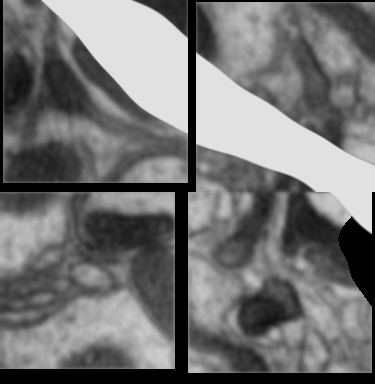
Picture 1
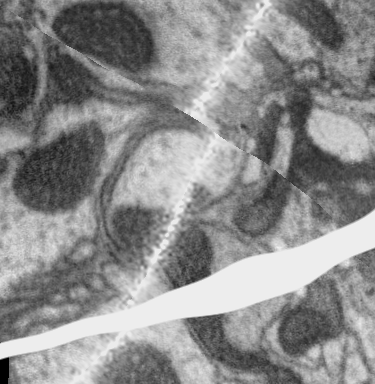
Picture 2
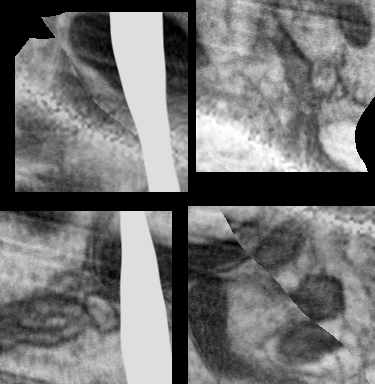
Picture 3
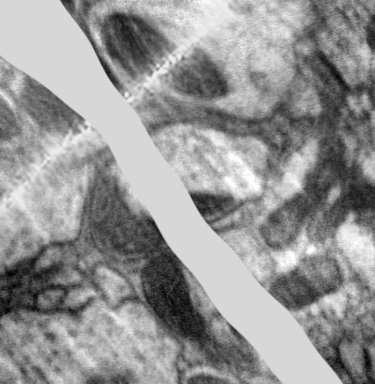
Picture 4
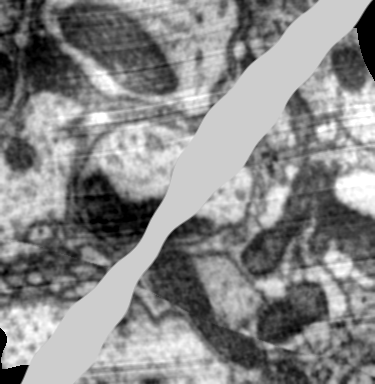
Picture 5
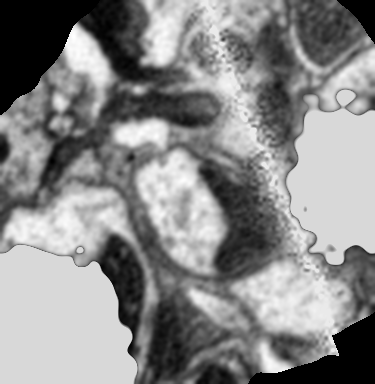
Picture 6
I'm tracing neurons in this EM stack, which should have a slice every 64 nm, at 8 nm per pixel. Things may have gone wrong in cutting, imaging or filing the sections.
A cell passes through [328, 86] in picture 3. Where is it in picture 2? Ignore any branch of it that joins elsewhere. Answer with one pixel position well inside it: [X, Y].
[309, 72]

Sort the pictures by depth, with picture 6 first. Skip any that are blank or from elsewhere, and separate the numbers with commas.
6, 4, 5, 3, 1, 2

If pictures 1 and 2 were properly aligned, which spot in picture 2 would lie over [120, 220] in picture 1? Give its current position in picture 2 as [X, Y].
[144, 216]

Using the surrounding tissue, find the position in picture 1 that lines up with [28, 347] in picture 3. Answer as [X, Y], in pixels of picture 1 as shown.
[8, 326]

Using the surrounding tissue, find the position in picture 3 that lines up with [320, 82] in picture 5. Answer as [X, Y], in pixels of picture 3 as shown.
[324, 36]

